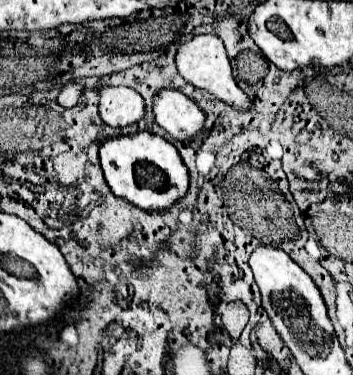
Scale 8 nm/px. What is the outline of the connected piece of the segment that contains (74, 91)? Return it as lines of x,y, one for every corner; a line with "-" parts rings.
69,83
69,85
65,85
65,87
61,89
57,101
59,101
59,105
63,105
63,107
73,107
73,105
77,103
79,95
81,95
81,85

